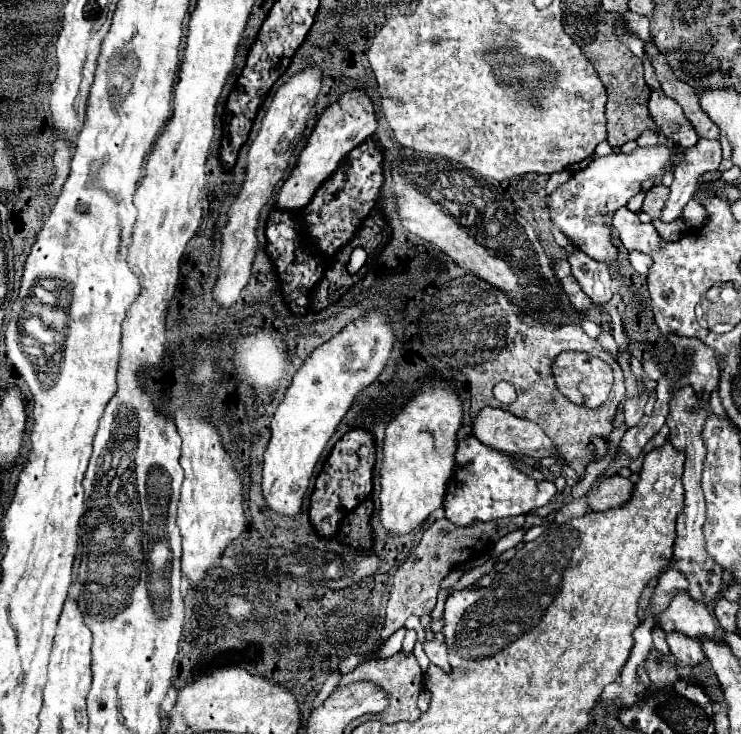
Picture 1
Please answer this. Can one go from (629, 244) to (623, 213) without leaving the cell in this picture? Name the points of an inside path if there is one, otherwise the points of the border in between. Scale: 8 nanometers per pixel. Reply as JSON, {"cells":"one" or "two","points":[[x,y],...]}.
{"cells":"one","points":[[621,228]]}

